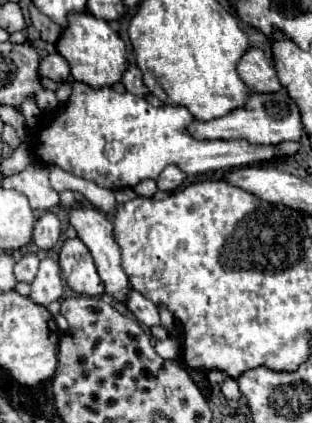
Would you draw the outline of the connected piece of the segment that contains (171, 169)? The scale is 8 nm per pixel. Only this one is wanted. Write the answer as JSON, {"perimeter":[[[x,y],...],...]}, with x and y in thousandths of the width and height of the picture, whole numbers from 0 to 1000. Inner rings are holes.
{"perimeter":[[[535,392],[535,397],[510,411],[510,421],[503,421],[497,430],[503,430],[503,444],[510,444],[510,449],[522,449],[522,454],[554,454],[554,449],[567,449],[567,444],[580,440],[587,426],[593,426],[593,411],[587,411],[567,392]]]}

